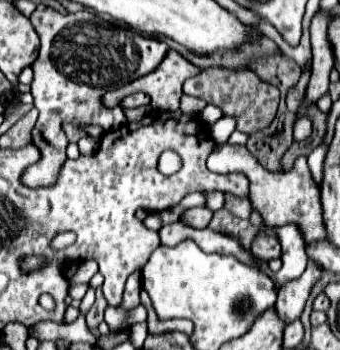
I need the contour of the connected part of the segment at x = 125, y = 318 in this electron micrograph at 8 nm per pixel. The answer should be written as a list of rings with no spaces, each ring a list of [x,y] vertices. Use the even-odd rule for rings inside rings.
[[[137,305],[135,309],[119,309],[119,307],[107,307],[105,309],[105,323],[109,325],[109,329],[113,333],[119,333],[119,331],[125,331],[129,329],[131,325],[135,323],[141,323],[145,321],[145,307],[143,305]]]

